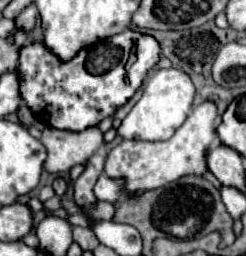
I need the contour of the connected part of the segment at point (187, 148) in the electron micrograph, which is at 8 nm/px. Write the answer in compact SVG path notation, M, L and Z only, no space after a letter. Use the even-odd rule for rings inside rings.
M205 101L193 107L191 115L185 123L175 131L169 141L121 141L113 147L105 161L105 175L107 177L123 177L125 179L125 197L139 197L143 191L151 191L163 187L171 181L177 181L185 175L205 175L207 173L207 151L215 147L217 131L215 131L215 117L217 109L211 101Z

